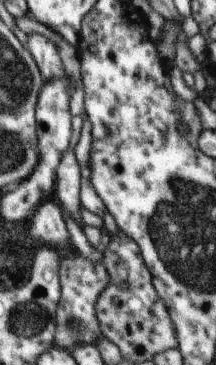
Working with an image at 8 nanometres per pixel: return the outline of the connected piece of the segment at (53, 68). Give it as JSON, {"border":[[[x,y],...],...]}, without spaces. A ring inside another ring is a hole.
{"border":[[[31,33],[28,34],[26,46],[42,72],[43,80],[50,81],[66,76],[58,47],[54,42],[44,35]]]}

